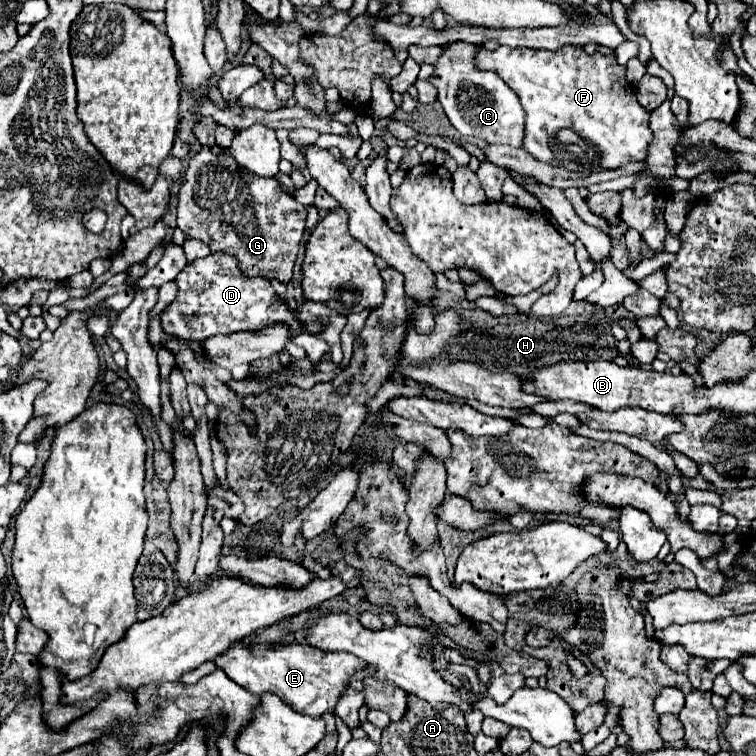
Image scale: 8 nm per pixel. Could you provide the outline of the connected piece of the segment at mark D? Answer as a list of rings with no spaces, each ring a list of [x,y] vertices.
[[[214,252],[206,258],[198,258],[192,264],[186,264],[184,270],[174,278],[174,282],[178,284],[178,294],[172,304],[160,312],[160,324],[166,334],[182,340],[200,342],[216,334],[234,334],[240,330],[256,332],[272,324],[288,326],[290,338],[296,338],[304,332],[322,334],[326,330],[326,320],[302,322],[274,292],[270,280],[248,278],[238,268],[236,258],[224,252]]]

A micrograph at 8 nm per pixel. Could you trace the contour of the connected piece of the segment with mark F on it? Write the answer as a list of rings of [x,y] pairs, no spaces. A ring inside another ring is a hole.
[[[566,44],[554,52],[508,46],[488,50],[484,46],[478,46],[474,54],[474,66],[478,70],[496,72],[518,94],[520,104],[526,112],[522,148],[536,160],[576,172],[614,170],[630,160],[646,160],[648,144],[652,140],[652,130],[648,128],[650,112],[636,102],[632,84],[624,78],[626,68],[620,66],[612,54],[586,54],[582,46],[572,44]]]

